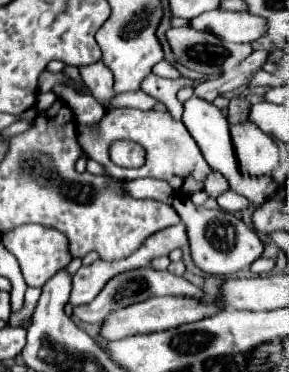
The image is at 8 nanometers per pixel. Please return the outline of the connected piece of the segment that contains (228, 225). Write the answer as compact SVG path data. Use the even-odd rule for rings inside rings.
M178 195L174 197L172 207L180 215L180 219L186 223L192 259L202 271L210 275L230 275L250 267L256 259L262 257L264 243L260 241L256 231L248 227L242 219L234 217L232 213L226 213L222 209L216 209L216 211L198 209L192 205L188 197L178 197Z

